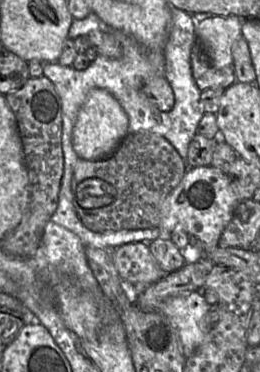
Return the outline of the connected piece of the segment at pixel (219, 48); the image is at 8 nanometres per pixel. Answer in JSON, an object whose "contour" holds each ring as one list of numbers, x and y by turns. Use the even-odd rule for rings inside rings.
{"contour":[[194,16,197,43,217,69,233,65,233,47,242,36,242,20,237,16]]}

